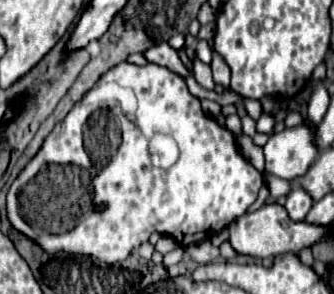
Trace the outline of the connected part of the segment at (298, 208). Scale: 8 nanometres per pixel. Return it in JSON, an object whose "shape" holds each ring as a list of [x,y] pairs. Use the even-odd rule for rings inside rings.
{"shape":[[[297,188],[287,194],[285,208],[287,208],[291,220],[305,220],[311,206],[313,206],[313,198],[309,196],[309,192],[305,188]]]}

